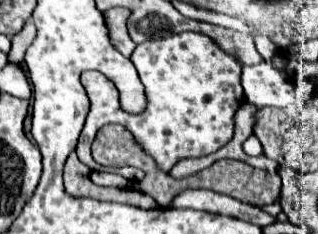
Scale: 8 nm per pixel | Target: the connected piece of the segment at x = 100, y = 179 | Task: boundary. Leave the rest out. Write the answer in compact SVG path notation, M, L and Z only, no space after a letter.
M92 173L92 181L96 185L102 185L102 187L118 187L118 189L126 189L128 187L128 179L120 177L120 175L114 175L114 173Z

